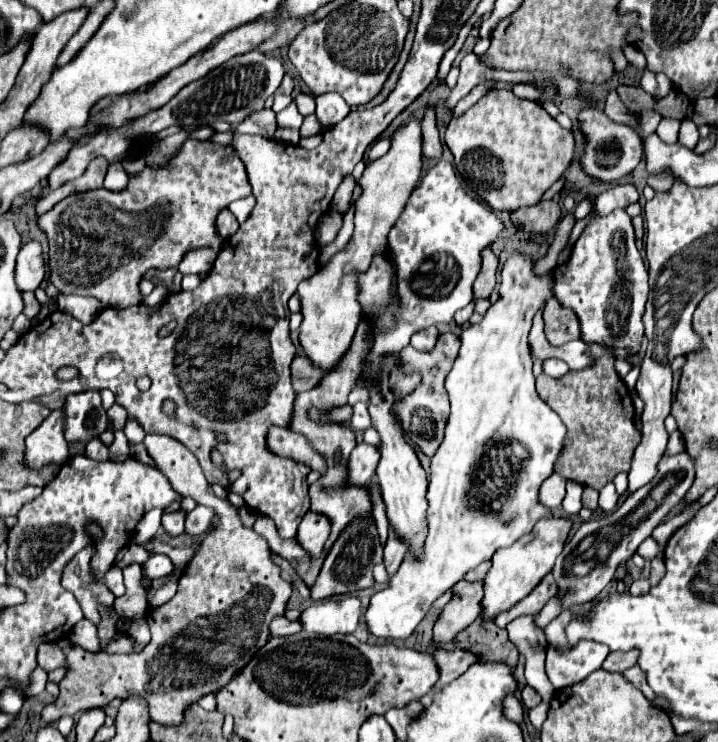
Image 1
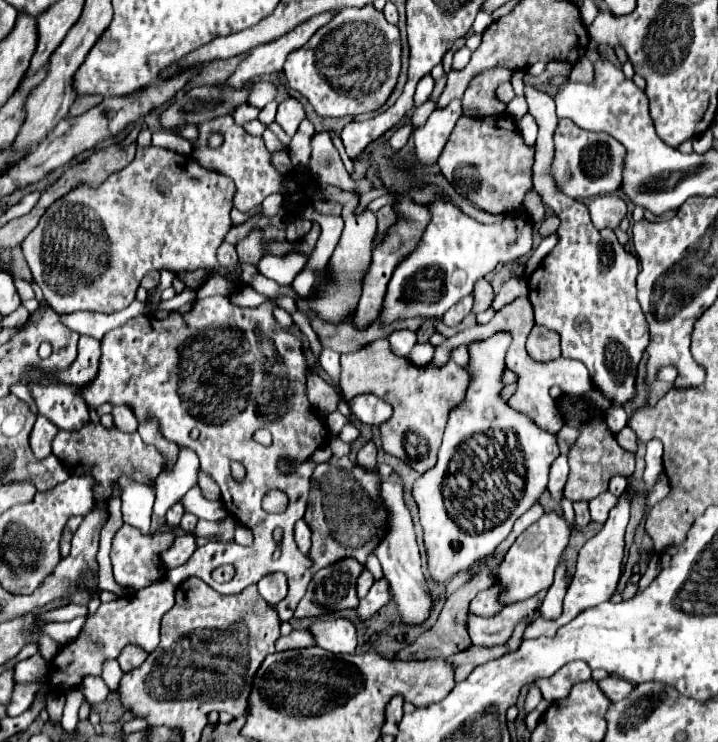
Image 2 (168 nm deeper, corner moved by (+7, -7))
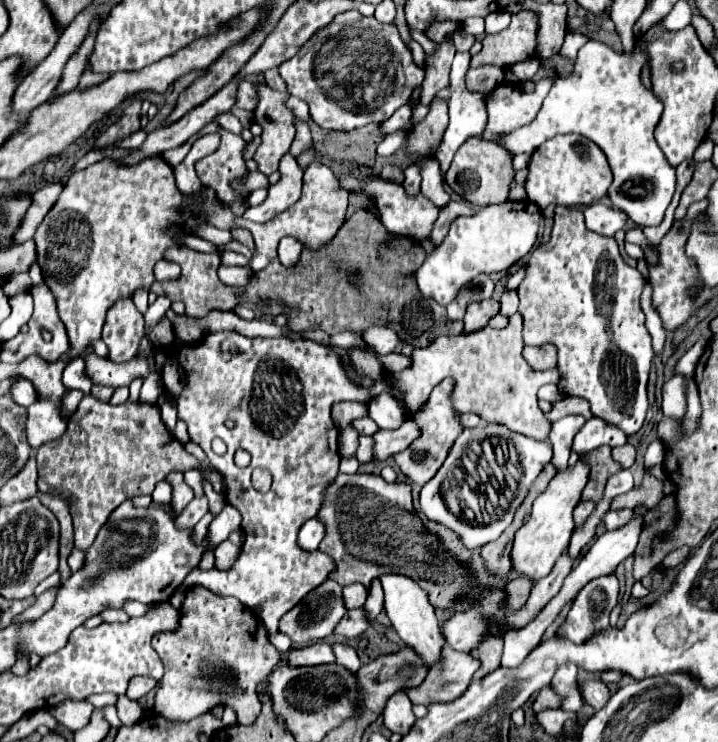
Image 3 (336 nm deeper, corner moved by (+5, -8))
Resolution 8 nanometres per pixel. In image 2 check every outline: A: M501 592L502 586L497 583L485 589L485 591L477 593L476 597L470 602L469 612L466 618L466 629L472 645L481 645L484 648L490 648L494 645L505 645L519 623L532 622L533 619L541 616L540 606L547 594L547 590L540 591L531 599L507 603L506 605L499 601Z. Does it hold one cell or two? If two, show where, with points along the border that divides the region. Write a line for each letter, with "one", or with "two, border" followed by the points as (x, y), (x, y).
A: two, border (505, 606), (495, 614), (488, 616), (480, 616), (468, 612)

